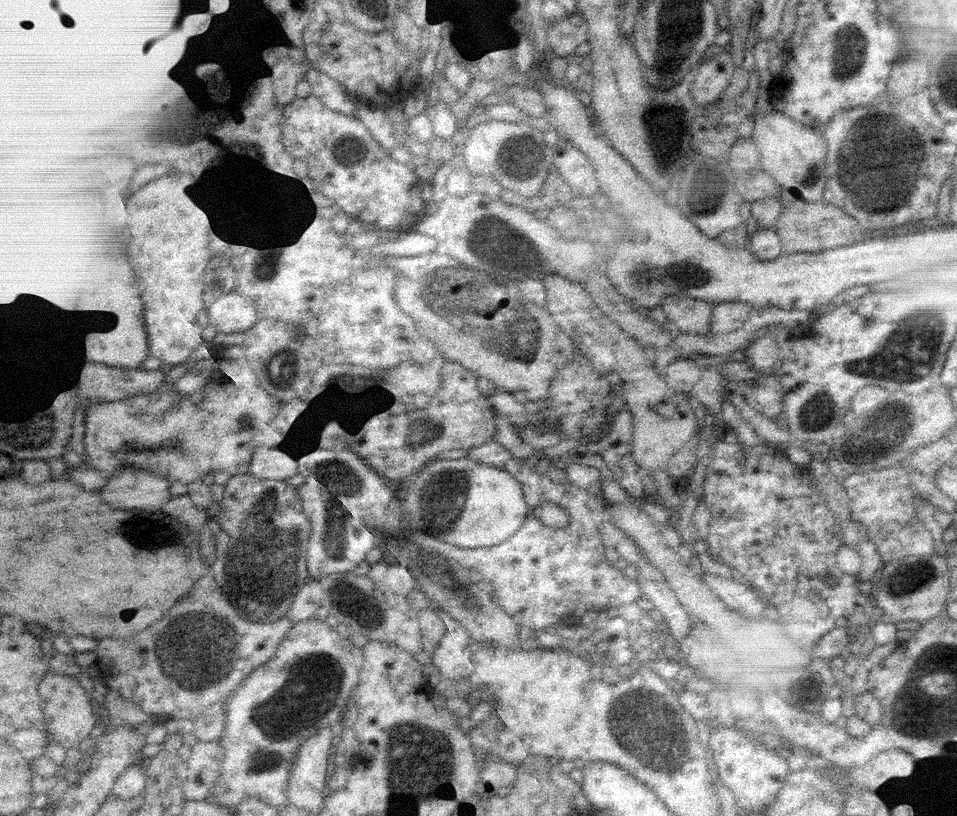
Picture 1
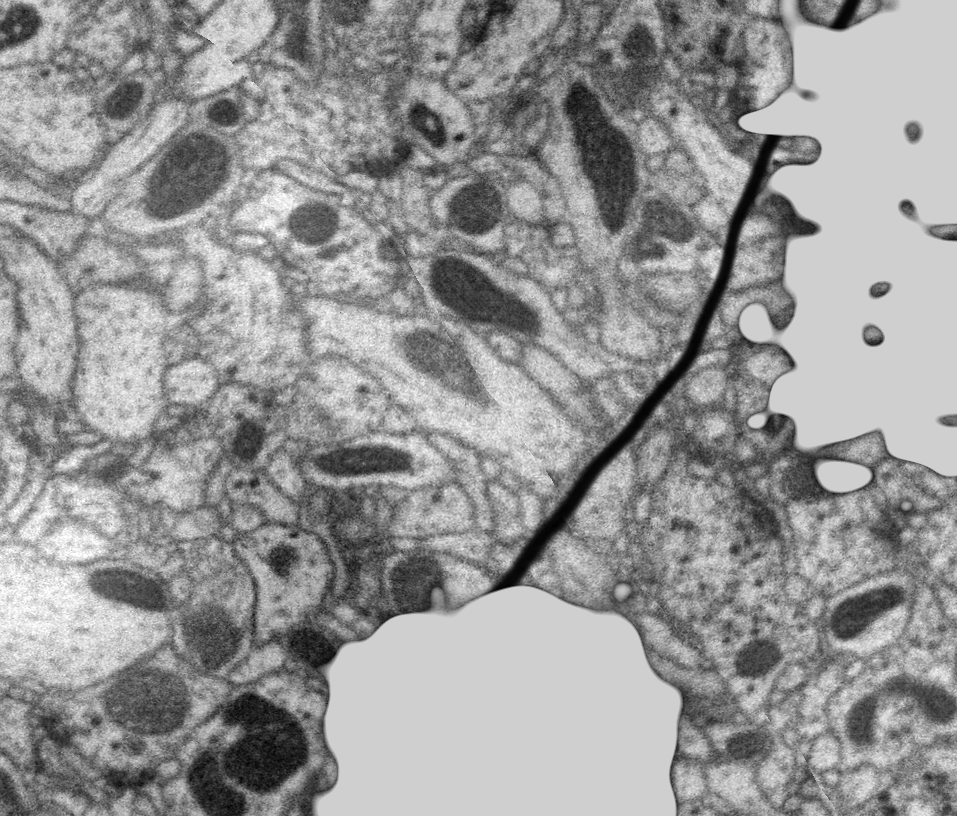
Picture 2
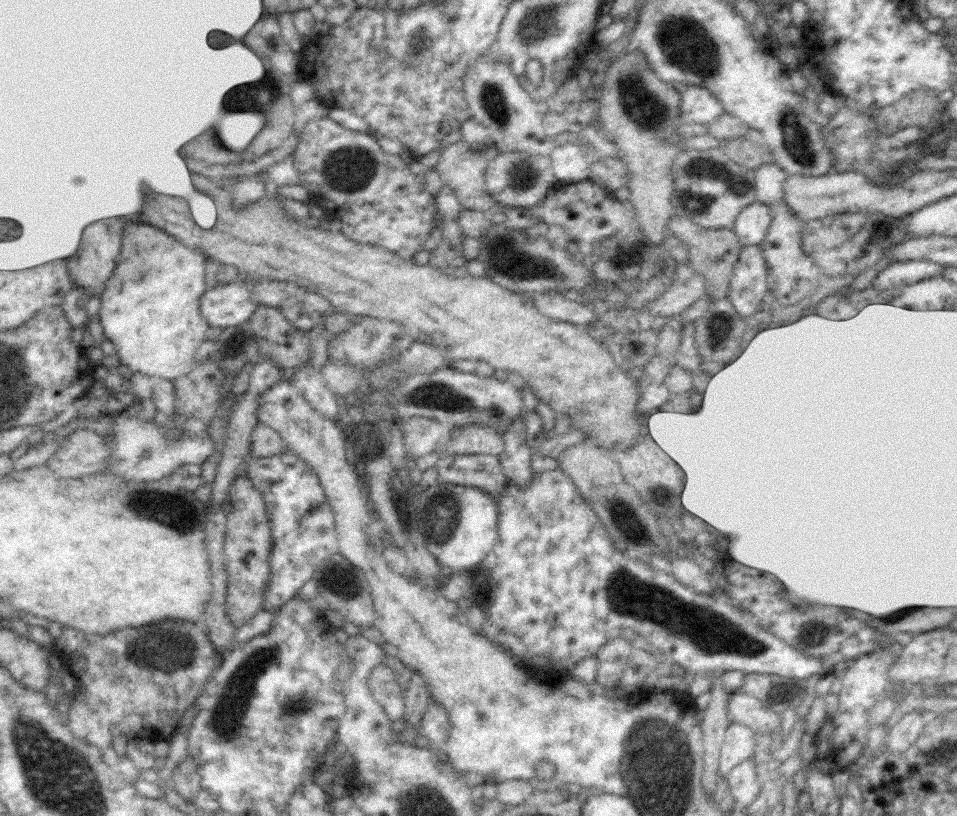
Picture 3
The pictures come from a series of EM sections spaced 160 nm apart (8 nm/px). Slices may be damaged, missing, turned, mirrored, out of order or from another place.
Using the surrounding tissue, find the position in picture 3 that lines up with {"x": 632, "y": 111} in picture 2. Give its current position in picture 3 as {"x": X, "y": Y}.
{"x": 689, "y": 74}

